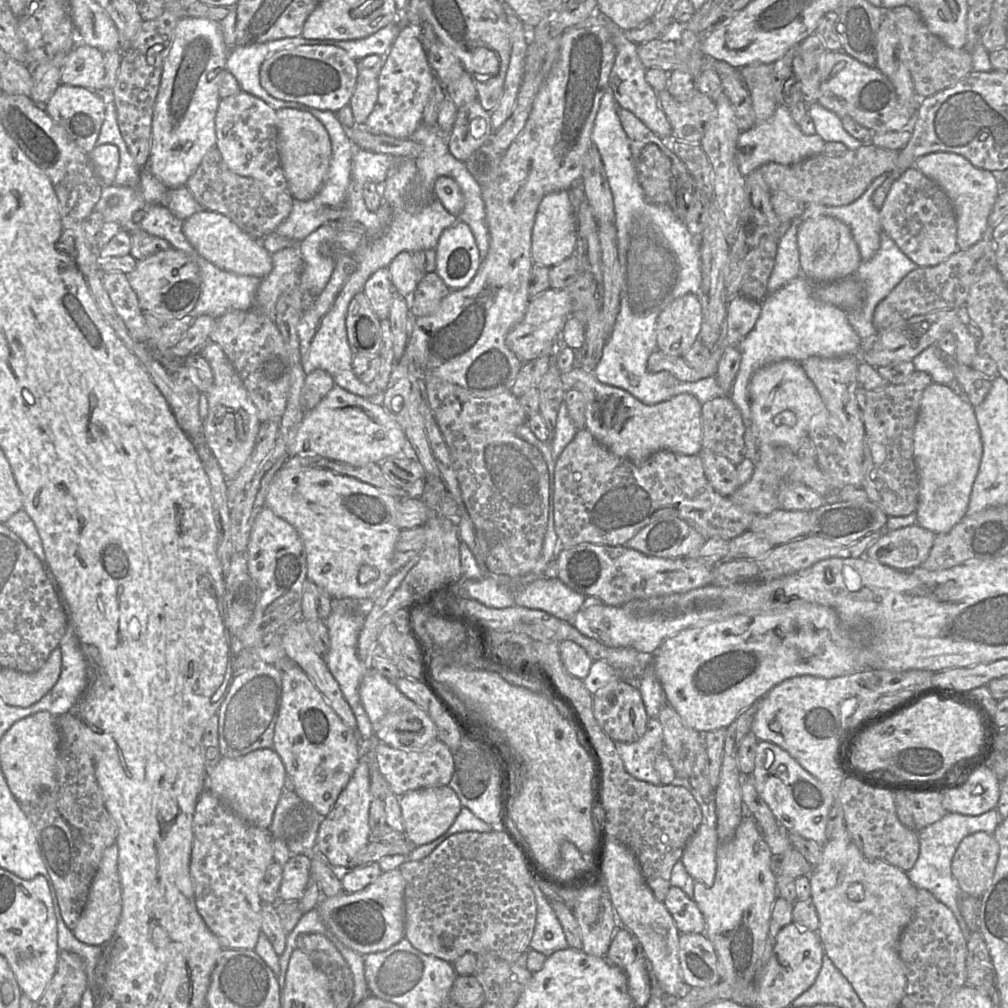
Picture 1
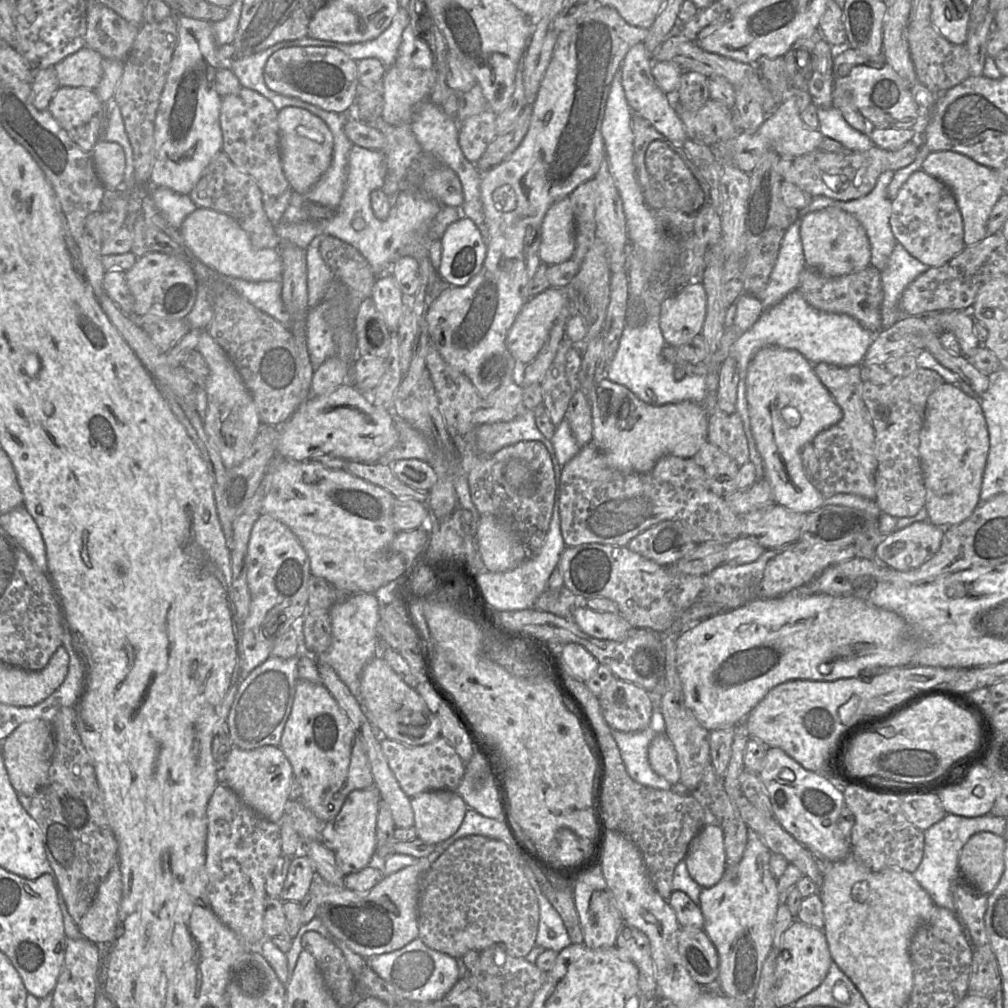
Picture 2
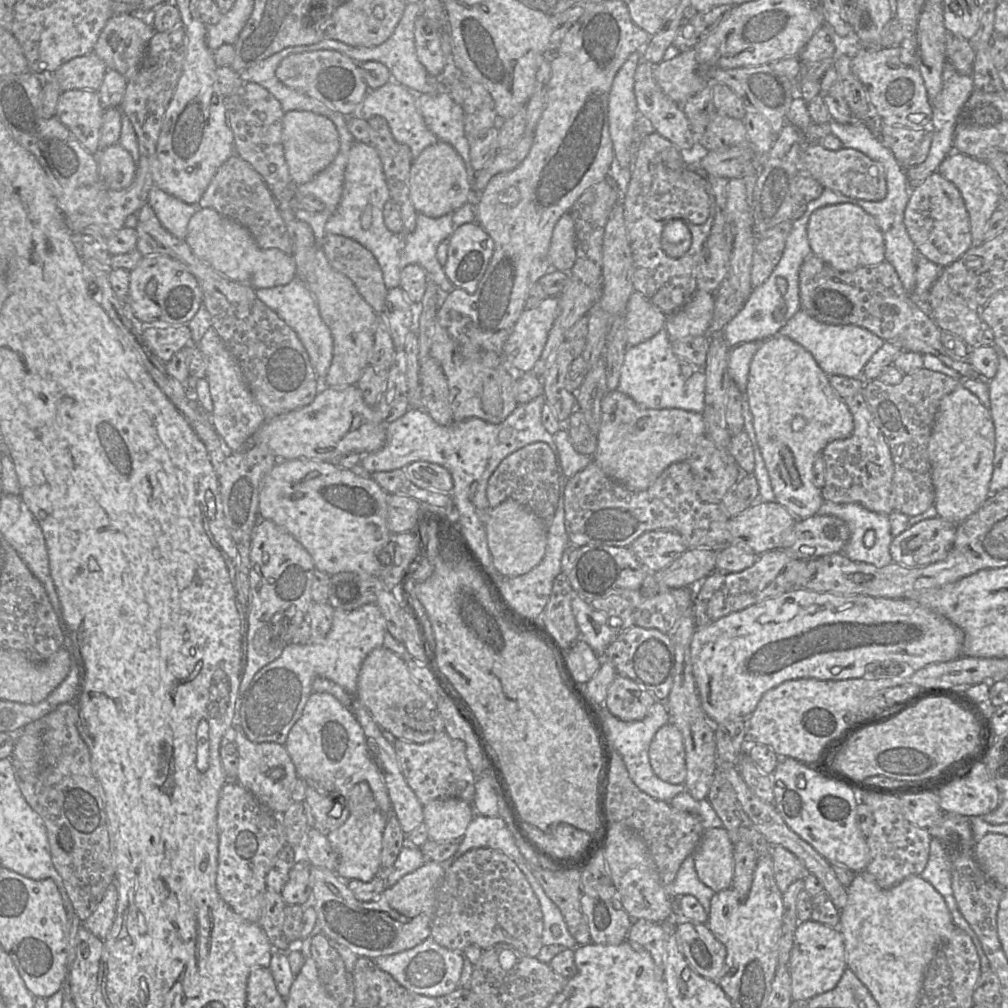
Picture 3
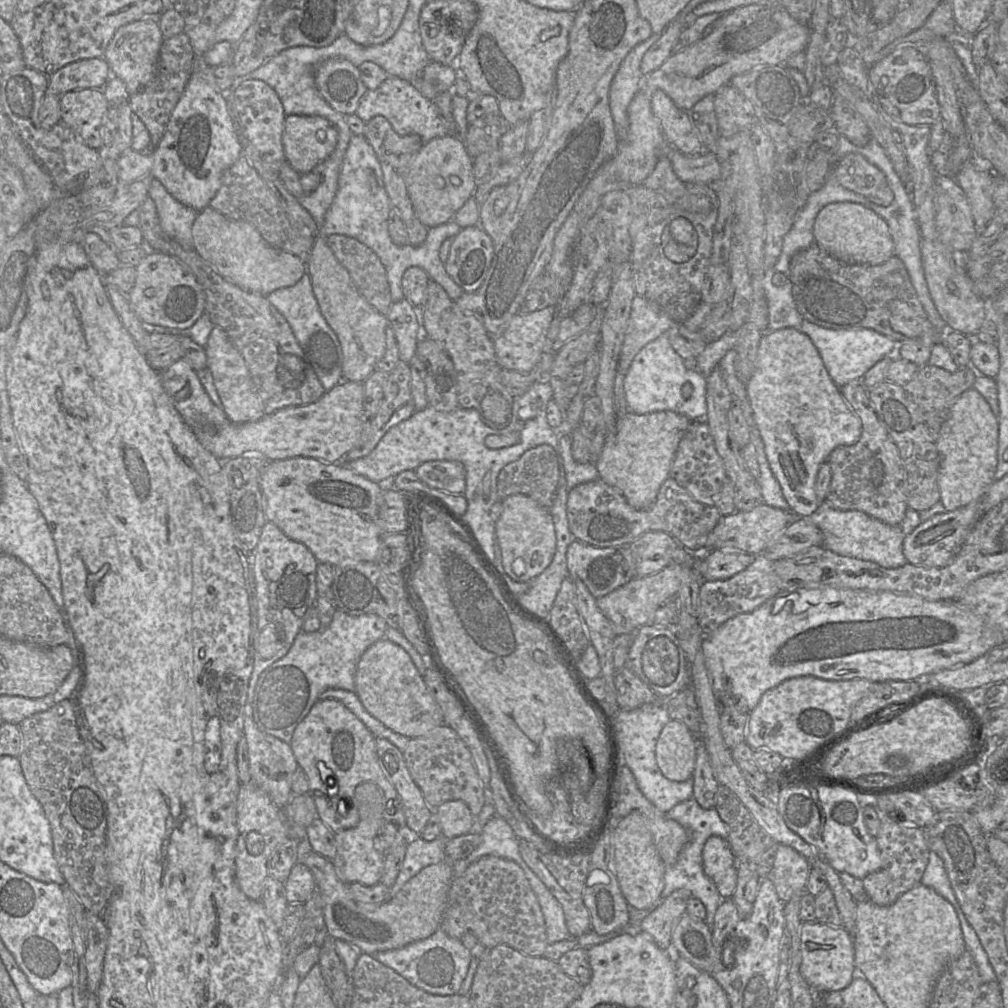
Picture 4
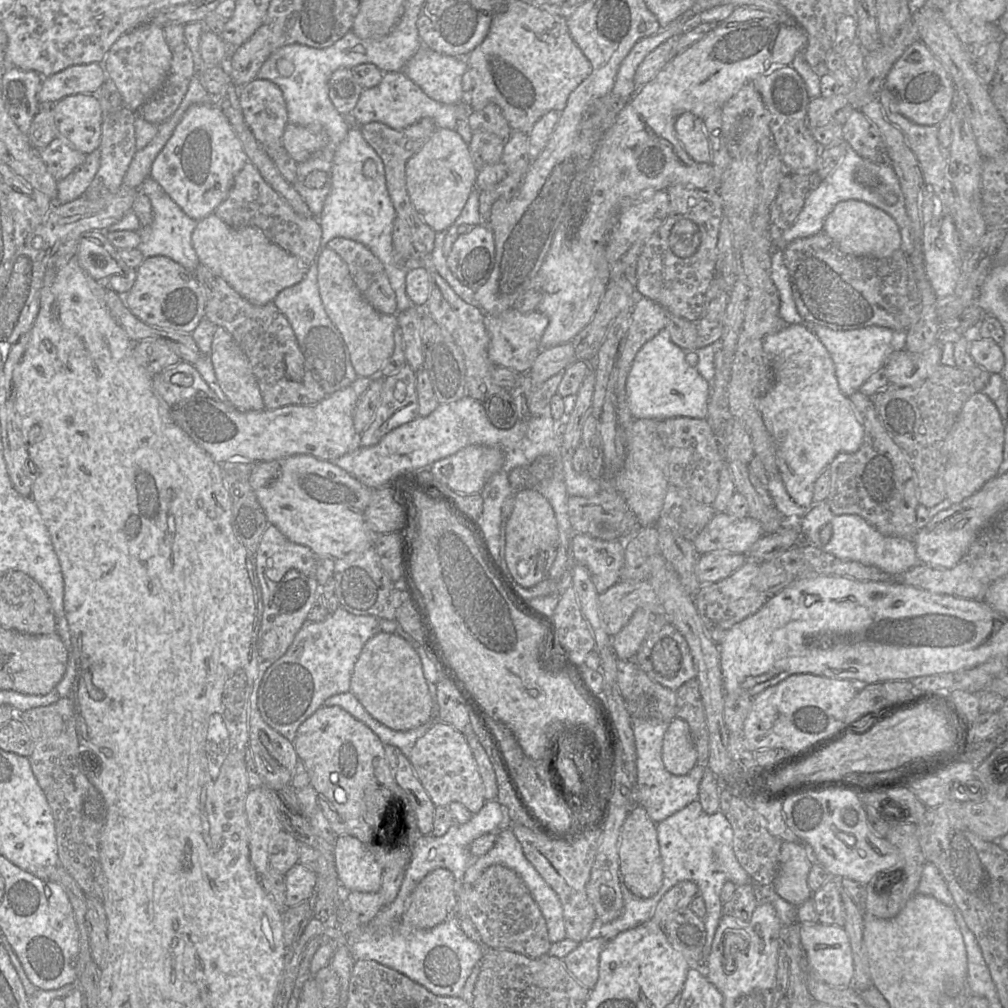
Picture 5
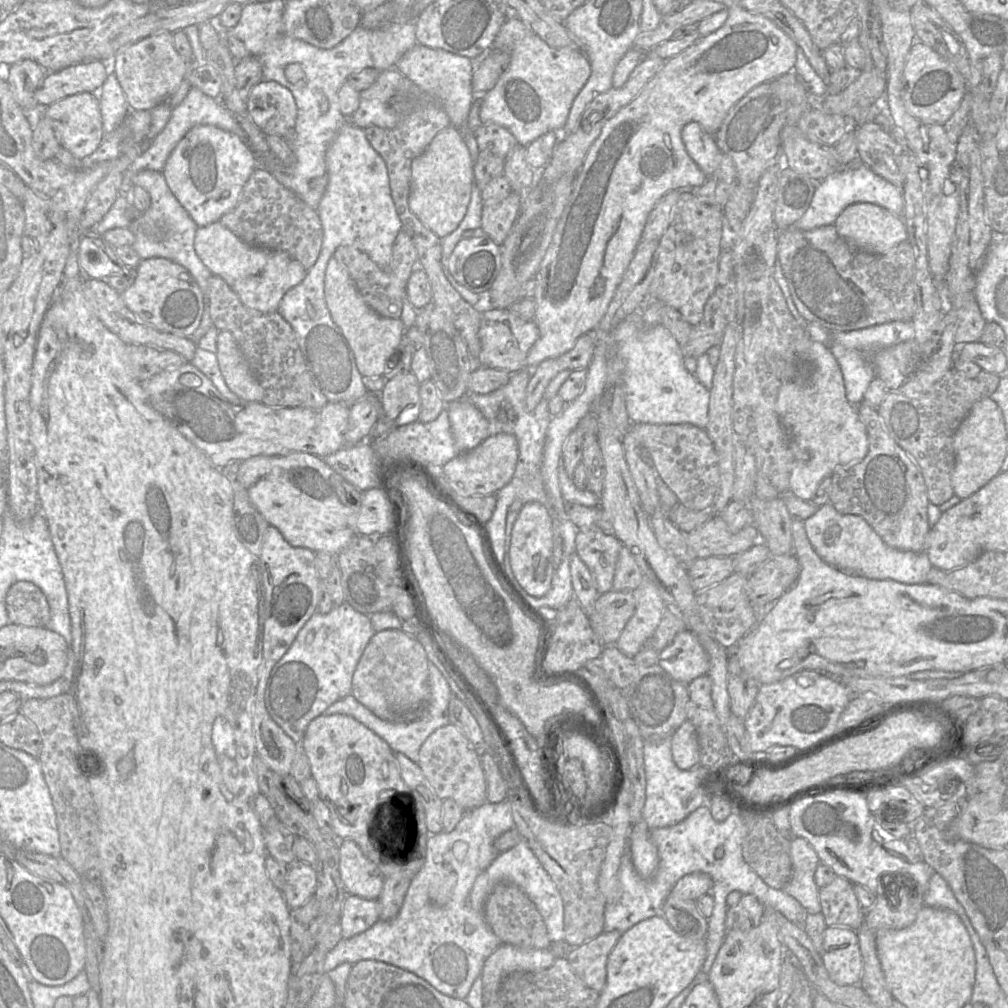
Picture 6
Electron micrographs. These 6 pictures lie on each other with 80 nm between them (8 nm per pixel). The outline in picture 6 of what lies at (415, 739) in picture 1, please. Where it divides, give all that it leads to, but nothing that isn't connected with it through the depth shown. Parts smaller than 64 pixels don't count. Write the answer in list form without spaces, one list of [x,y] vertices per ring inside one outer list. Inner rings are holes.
[[[401,629],[375,632],[352,677],[352,695],[378,718],[389,722],[416,720],[429,701],[428,658],[421,643]]]

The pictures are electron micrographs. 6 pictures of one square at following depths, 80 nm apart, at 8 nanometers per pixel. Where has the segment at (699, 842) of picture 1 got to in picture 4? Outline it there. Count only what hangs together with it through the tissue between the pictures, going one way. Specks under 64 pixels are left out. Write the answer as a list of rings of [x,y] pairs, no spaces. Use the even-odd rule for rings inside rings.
[[[710,836],[702,850],[704,873],[713,881],[723,899],[731,898],[736,887],[736,857],[728,840]]]

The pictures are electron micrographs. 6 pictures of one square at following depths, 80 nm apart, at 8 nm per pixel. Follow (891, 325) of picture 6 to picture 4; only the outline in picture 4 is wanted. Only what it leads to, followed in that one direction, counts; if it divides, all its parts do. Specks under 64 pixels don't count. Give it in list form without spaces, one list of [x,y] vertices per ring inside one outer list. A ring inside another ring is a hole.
[[[803,320],[798,328],[817,348],[834,383],[841,387],[853,381],[862,381],[865,373],[884,357],[897,357],[899,343],[872,329],[830,329]]]

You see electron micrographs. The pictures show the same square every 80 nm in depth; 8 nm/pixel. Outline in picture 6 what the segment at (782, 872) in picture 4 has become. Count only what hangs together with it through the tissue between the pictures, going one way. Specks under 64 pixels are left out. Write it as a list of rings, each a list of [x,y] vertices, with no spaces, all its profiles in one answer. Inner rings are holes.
[[[792,837],[790,843],[792,874],[782,889],[795,898],[807,913],[821,913],[819,891],[814,873],[820,860],[813,847],[801,837]]]

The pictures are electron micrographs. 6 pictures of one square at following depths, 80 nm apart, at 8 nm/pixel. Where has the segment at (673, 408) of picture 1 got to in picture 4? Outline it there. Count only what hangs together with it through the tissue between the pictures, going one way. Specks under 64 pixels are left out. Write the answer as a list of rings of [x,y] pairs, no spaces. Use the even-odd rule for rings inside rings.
[[[630,411],[619,417],[614,432],[607,435],[601,454],[595,462],[599,478],[617,489],[635,509],[648,509],[655,502],[662,483],[670,476],[677,446],[690,423],[689,418],[673,411],[641,415]]]

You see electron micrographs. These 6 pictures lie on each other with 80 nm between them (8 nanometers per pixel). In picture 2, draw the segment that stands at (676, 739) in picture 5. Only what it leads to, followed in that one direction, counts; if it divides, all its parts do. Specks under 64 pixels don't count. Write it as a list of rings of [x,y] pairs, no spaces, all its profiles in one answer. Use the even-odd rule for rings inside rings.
[[[664,732],[652,739],[648,749],[648,759],[653,771],[666,781],[672,785],[680,781],[677,754],[673,743]]]

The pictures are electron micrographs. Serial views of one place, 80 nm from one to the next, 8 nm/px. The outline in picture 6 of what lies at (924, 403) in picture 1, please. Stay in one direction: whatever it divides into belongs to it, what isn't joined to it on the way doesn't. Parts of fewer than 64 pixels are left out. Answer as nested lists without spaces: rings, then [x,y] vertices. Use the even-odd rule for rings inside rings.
[[[991,398],[978,400],[954,436],[955,467],[951,477],[954,496],[967,499],[1000,473],[1006,456],[1007,431],[1003,413]]]

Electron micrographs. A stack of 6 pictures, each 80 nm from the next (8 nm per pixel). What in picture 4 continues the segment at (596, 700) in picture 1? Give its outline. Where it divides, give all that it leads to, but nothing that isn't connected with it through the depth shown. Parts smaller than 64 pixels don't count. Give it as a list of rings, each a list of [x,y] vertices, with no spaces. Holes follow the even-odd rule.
[[[626,667],[616,672],[615,686],[620,710],[636,709],[645,704],[657,703],[661,699]]]

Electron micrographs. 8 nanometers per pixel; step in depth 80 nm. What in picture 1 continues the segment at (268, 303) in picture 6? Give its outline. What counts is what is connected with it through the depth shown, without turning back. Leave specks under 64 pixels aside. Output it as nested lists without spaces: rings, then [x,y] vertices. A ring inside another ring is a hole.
[[[202,210],[183,221],[182,231],[197,253],[221,270],[256,278],[264,278],[272,270],[271,253],[261,240],[251,238],[224,215]]]

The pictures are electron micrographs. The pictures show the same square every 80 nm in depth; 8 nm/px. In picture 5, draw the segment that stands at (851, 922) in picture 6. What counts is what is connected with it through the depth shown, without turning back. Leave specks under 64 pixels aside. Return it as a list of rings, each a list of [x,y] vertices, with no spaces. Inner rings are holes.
[[[832,878],[812,898],[820,923],[844,927],[845,912],[840,896],[840,880]]]

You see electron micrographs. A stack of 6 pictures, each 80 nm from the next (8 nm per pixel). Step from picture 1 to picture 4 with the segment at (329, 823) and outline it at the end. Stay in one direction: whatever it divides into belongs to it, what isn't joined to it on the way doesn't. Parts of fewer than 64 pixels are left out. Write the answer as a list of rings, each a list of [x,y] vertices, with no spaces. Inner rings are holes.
[[[371,782],[359,784],[355,788],[354,796],[360,820],[355,827],[335,833],[336,855],[332,862],[344,882],[372,886],[380,882],[384,866],[385,850],[378,850],[375,846],[386,820],[384,796],[378,786]]]

